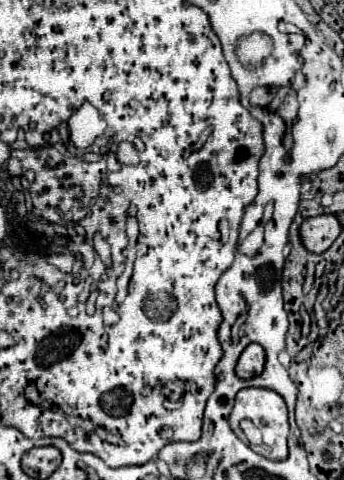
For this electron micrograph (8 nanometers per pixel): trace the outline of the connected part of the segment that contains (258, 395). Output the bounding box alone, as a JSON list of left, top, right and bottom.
[230,388,288,460]

